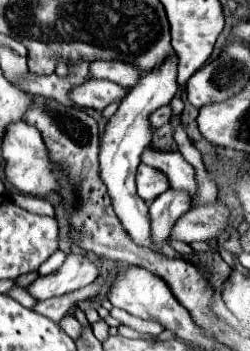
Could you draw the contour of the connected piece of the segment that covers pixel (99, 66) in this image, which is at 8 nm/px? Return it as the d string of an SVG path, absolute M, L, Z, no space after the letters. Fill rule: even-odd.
M93 61L91 75L95 79L107 79L125 89L131 89L139 81L141 71L135 65L129 65L125 61Z

